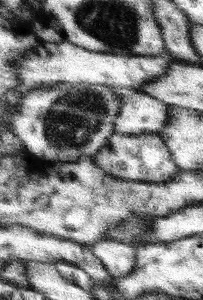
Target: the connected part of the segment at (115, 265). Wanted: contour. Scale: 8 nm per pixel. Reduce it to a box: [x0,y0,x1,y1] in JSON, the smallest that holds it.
[89,241,136,277]

